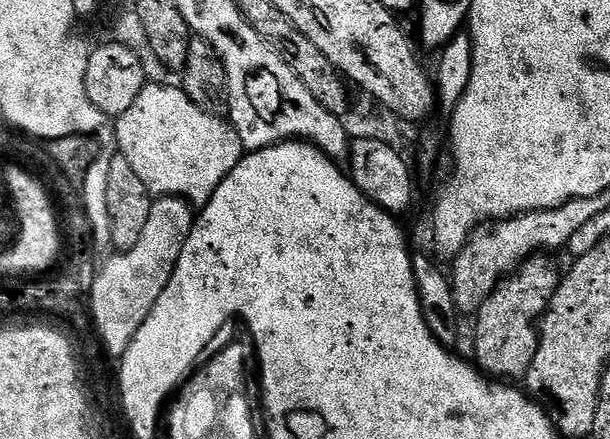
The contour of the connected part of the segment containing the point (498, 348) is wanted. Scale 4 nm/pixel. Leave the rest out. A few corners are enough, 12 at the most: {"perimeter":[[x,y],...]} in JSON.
{"perimeter":[[534,256],[476,311],[476,361],[528,375],[535,323],[562,280]]}

